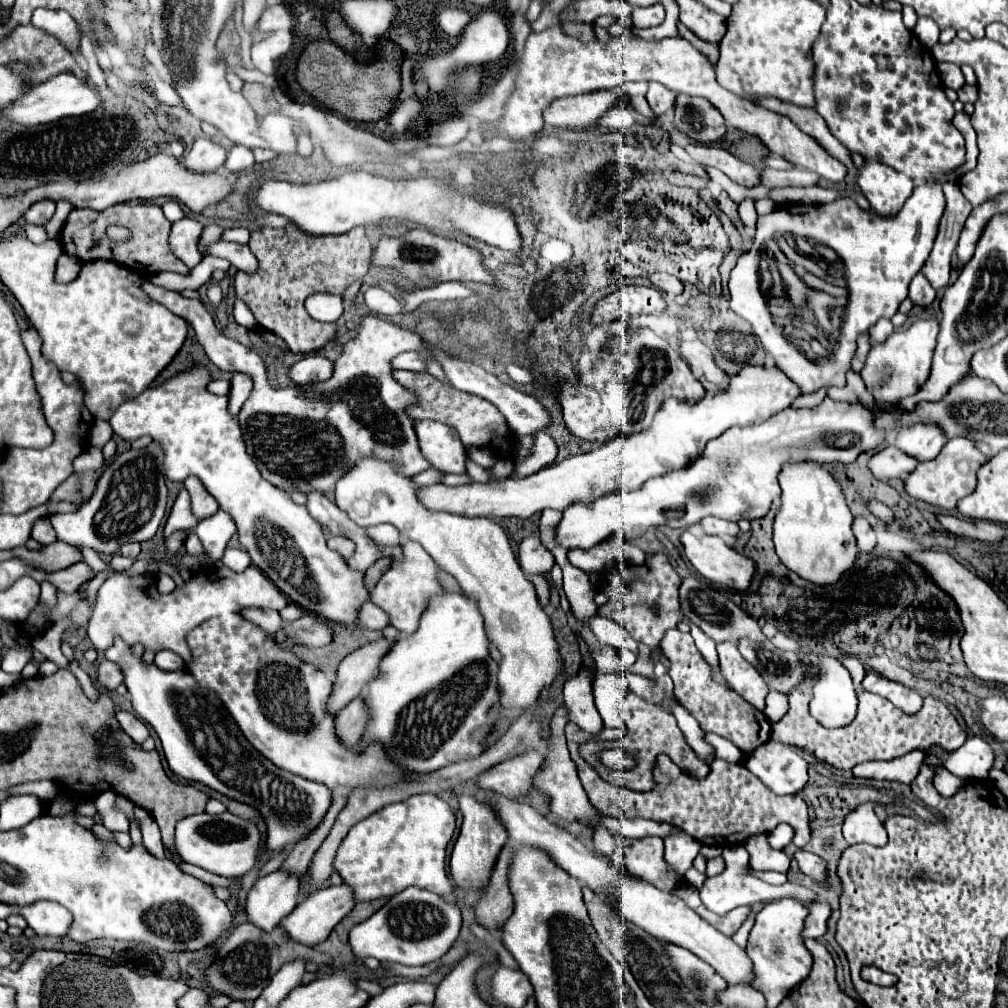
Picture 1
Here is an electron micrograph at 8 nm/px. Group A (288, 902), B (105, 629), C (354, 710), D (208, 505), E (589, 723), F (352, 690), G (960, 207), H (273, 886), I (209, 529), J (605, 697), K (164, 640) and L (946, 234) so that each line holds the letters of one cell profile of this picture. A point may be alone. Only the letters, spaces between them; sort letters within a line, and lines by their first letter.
A H
B K
C
D
E
F
G L
I
J

